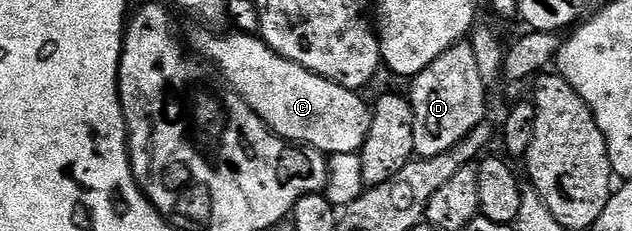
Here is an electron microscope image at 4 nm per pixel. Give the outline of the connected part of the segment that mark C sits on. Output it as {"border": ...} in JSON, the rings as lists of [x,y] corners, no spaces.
{"border":[[[209,27],[197,28],[201,29],[193,29],[190,31],[189,41],[187,37],[188,48],[192,50],[192,52],[196,54],[198,58],[208,61],[209,64],[212,65],[218,73],[221,74],[225,84],[232,87],[232,89],[234,89],[237,94],[239,94],[239,96],[241,96],[242,99],[244,99],[246,103],[249,104],[251,111],[255,111],[255,115],[259,115],[259,119],[263,119],[263,123],[265,126],[267,126],[267,128],[270,129],[271,132],[277,133],[285,141],[292,141],[298,145],[313,145],[318,149],[318,151],[326,155],[332,155],[335,153],[360,154],[363,143],[367,139],[367,131],[371,127],[371,119],[373,118],[370,102],[365,102],[364,99],[361,98],[362,94],[360,92],[343,87],[334,81],[328,81],[327,78],[321,77],[317,73],[312,73],[311,70],[309,70],[307,67],[303,67],[291,59],[283,59],[283,55],[279,55],[277,52],[275,52],[275,50],[272,49],[269,44],[261,40],[260,36],[254,35],[252,33],[243,33],[238,31],[230,31],[231,33],[217,33],[221,31],[214,31]]]}

